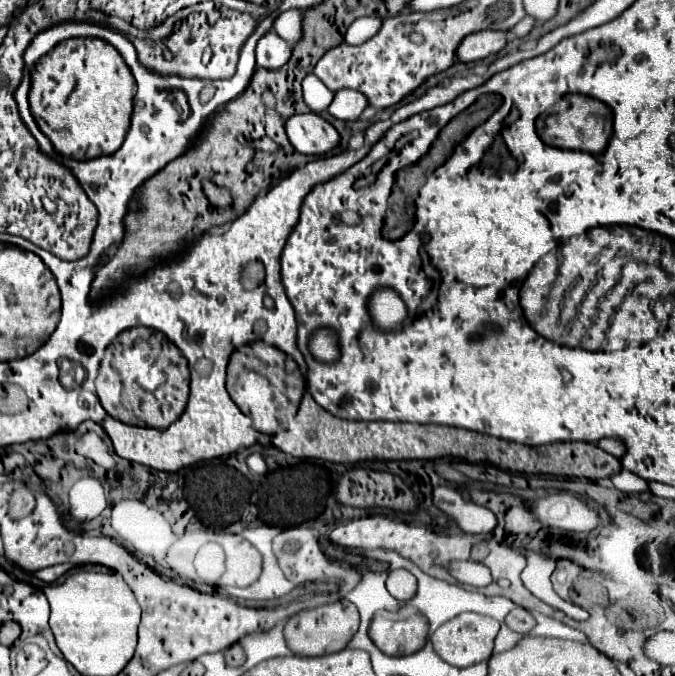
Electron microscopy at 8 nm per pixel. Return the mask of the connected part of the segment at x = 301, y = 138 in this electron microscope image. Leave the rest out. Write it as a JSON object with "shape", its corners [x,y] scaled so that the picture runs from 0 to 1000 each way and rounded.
{"shape":[[[439,169],[424,180],[424,198],[433,216],[447,228],[483,228],[501,216],[498,189],[468,169]]]}

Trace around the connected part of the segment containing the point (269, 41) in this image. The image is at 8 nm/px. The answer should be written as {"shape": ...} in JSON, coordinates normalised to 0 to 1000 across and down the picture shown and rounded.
{"shape":[[[406,44],[394,47],[379,65],[379,98],[385,101],[409,101],[418,98],[430,86],[433,68],[418,59]]]}

